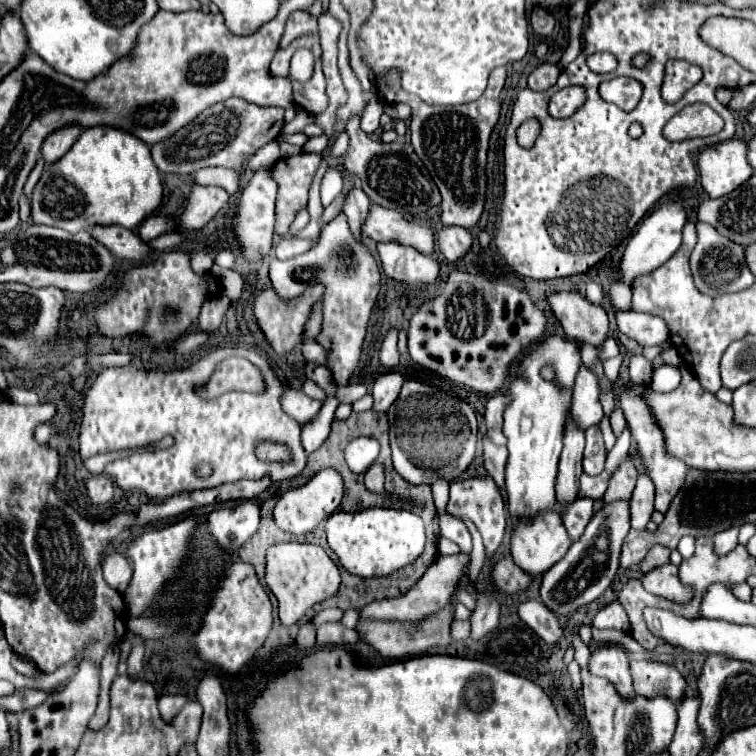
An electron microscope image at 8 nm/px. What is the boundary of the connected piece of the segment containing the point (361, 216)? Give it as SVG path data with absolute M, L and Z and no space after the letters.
M354 185L344 199L342 213L348 217L348 223L350 223L356 237L362 237L360 227L362 227L362 221L366 219L366 215L368 215L368 207L370 207L368 195L358 185Z

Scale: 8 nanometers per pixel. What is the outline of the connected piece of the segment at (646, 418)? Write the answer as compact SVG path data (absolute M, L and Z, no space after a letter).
M638 387L624 389L624 391L620 393L620 407L622 407L622 411L624 411L624 415L626 415L626 421L628 421L628 427L630 427L632 435L634 435L634 439L636 439L636 443L638 443L638 449L640 449L642 459L644 459L644 465L648 467L648 475L652 477L652 481L654 481L654 485L656 485L654 509L660 511L660 513L666 513L670 501L674 499L674 495L678 493L678 489L680 489L682 483L684 483L684 477L686 477L686 473L688 473L688 467L686 467L680 459L676 459L676 457L672 457L672 455L666 453L664 433L660 431L658 423L654 421L654 415L652 415L652 411L650 411L650 407L648 407L648 403L646 403L646 399L644 399L642 389L638 389Z

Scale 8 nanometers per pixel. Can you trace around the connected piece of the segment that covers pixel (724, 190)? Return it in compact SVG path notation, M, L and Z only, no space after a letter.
M728 139L698 153L700 183L712 199L728 195L754 175L746 153L748 145L740 139Z

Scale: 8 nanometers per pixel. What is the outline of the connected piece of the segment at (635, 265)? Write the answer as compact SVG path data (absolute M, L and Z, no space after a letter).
M672 199L662 203L656 211L652 211L648 217L642 219L642 223L638 225L636 233L630 237L628 247L624 251L620 269L622 269L622 283L632 283L636 277L654 271L656 267L660 267L664 261L668 261L676 249L682 243L682 227L686 225L688 217L686 217L686 207L682 199Z

